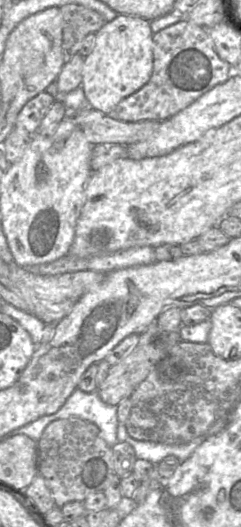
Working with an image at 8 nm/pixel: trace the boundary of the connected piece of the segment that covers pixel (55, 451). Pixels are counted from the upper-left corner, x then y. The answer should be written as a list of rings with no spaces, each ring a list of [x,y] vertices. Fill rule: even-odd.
[[[69,417],[52,421],[37,441],[37,449],[38,474],[45,479],[59,508],[68,502],[83,502],[90,494],[117,485],[120,479],[111,446],[103,439],[98,426],[87,420]]]

